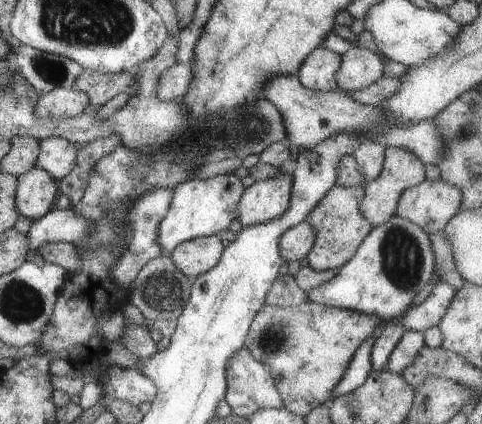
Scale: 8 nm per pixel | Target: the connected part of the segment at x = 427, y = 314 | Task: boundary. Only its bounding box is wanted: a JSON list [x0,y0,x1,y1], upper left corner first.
[400,284,457,332]

